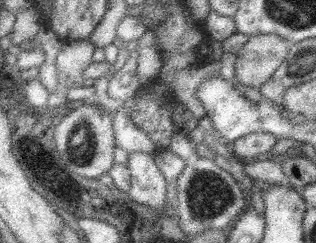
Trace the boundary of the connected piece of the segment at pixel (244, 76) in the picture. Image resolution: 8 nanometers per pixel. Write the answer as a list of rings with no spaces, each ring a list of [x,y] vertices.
[[[280,36],[250,37],[236,54],[234,68],[237,82],[246,87],[261,88],[278,71],[291,46]]]

